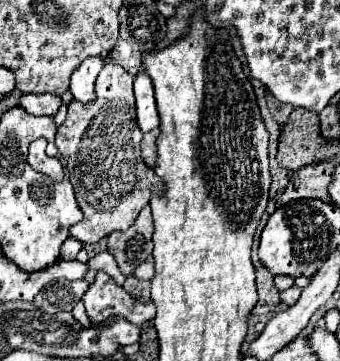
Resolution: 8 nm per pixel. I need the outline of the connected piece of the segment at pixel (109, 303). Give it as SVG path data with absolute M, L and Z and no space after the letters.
M102 270L96 272L96 278L84 292L82 302L86 306L86 312L92 324L100 324L108 316L116 314L130 320L132 324L142 326L144 322L150 322L156 314L156 306L152 300L136 302L134 298L130 298L130 294L122 286L118 286Z

